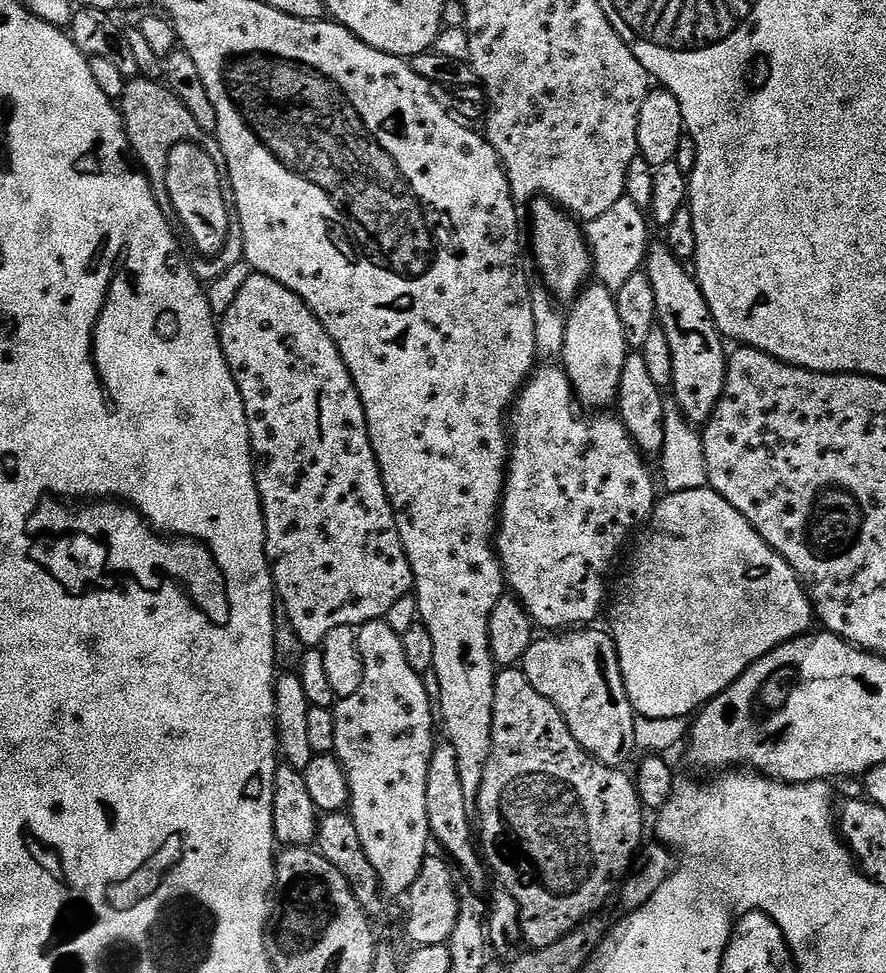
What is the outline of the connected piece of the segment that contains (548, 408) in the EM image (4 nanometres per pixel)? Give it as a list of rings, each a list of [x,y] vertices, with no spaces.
[[[560,366],[544,367],[548,368],[537,367],[528,377],[528,383],[520,389],[520,394],[516,397],[516,403],[510,412],[508,475],[504,481],[504,498],[500,502],[500,518],[494,537],[494,547],[500,558],[500,563],[504,565],[504,583],[510,589],[511,595],[520,601],[520,605],[528,612],[529,618],[537,629],[544,628],[540,630],[547,630],[549,633],[555,634],[561,630],[572,630],[577,626],[591,625],[595,621],[592,619],[600,611],[602,611],[601,613],[605,611],[604,595],[607,592],[609,595],[610,592],[608,575],[612,572],[612,563],[615,562],[616,555],[623,550],[624,543],[628,540],[628,532],[634,531],[633,533],[635,533],[637,530],[643,529],[652,519],[652,512],[658,503],[658,495],[656,496],[658,480],[653,469],[652,472],[648,469],[649,461],[644,453],[639,452],[636,448],[636,443],[630,438],[619,415],[584,414],[588,416],[580,416],[581,409],[578,407],[578,401],[573,393],[572,384],[568,380],[567,372]]]

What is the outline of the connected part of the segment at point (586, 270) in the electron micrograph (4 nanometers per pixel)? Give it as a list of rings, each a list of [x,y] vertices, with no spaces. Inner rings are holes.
[[[537,198],[531,201],[532,208],[532,252],[540,267],[543,287],[552,293],[557,301],[575,301],[584,291],[593,275],[592,252],[584,239],[581,225],[560,205],[552,200]],[[589,276],[589,277],[588,277]]]

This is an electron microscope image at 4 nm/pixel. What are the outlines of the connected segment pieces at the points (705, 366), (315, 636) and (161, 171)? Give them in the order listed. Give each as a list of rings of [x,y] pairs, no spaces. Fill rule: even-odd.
[[[653,243],[648,250],[646,271],[654,285],[654,302],[658,326],[670,342],[670,358],[674,358],[671,395],[680,413],[693,426],[703,426],[714,414],[722,398],[726,382],[729,353],[724,352],[725,337],[716,328],[710,314],[710,306],[697,284],[695,275],[686,269],[685,261],[679,260],[667,243]]]
[[[253,274],[246,278],[246,286],[234,298],[230,310],[219,321],[220,345],[224,351],[226,362],[234,374],[234,382],[242,394],[242,402],[246,410],[246,422],[250,426],[250,442],[252,443],[252,463],[256,465],[256,485],[260,495],[260,505],[264,511],[264,533],[266,534],[266,554],[268,565],[272,571],[272,585],[276,588],[282,611],[290,618],[298,638],[306,646],[323,645],[330,630],[339,627],[355,629],[361,624],[369,624],[372,620],[384,620],[387,612],[413,591],[412,567],[406,558],[406,550],[402,546],[402,538],[398,534],[396,512],[392,509],[390,498],[386,494],[386,486],[382,482],[380,467],[376,461],[374,450],[370,446],[366,414],[360,401],[358,390],[350,378],[350,370],[338,350],[338,346],[328,337],[322,322],[289,288],[274,282],[274,278],[266,278]]]
[[[132,78],[125,83],[124,95],[118,101],[121,116],[124,117],[124,133],[128,135],[128,141],[132,147],[132,155],[138,161],[141,168],[148,175],[156,200],[162,206],[169,203],[167,192],[167,162],[169,147],[178,143],[194,143],[203,145],[206,140],[206,133],[198,122],[194,122],[194,114],[186,110],[186,106],[168,88],[167,83],[157,80],[143,78]]]

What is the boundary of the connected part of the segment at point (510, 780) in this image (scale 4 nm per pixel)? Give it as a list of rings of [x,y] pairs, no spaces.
[[[516,666],[506,668],[497,671],[496,681],[494,682],[494,722],[492,723],[492,749],[490,750],[490,758],[486,762],[484,767],[486,770],[486,775],[482,777],[482,790],[480,791],[480,796],[474,802],[474,808],[480,811],[480,818],[478,814],[478,844],[482,849],[483,859],[486,861],[487,867],[490,869],[494,875],[500,879],[499,887],[503,891],[508,892],[513,898],[514,902],[518,902],[518,910],[520,911],[520,929],[524,935],[524,944],[527,945],[529,949],[533,948],[545,948],[550,946],[554,942],[558,942],[566,934],[570,934],[570,930],[574,930],[578,927],[583,920],[588,919],[590,916],[595,916],[601,911],[600,907],[607,902],[608,899],[613,899],[614,893],[619,889],[623,879],[628,875],[642,845],[645,843],[646,837],[644,837],[644,815],[646,815],[646,809],[641,804],[639,796],[636,793],[636,781],[631,775],[627,776],[627,771],[621,770],[619,768],[611,768],[606,766],[602,762],[598,762],[593,756],[585,750],[582,746],[578,746],[578,742],[574,738],[574,734],[570,734],[570,730],[566,726],[566,722],[562,718],[562,714],[558,714],[558,710],[550,703],[546,698],[542,698],[542,694],[538,694],[538,690],[534,690],[534,686],[530,686],[530,682],[526,678],[526,674]]]

